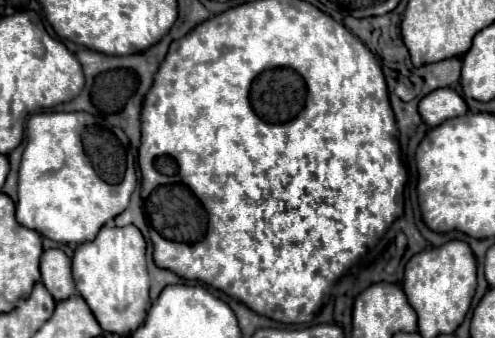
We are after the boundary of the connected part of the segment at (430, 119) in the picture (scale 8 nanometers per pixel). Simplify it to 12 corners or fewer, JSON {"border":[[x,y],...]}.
{"border":[[450,87],[422,97],[418,109],[428,127],[468,111]]}

